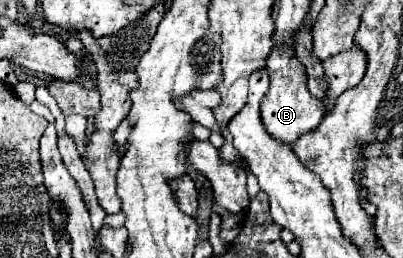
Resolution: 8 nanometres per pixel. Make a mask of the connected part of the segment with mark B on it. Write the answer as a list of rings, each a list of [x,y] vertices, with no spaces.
[[[270,52],[268,56],[268,74],[270,74],[270,88],[262,100],[262,122],[268,130],[268,134],[276,140],[280,140],[286,146],[294,146],[294,142],[312,130],[318,128],[318,124],[324,118],[324,104],[312,96],[306,88],[306,72],[300,60],[286,52]]]

